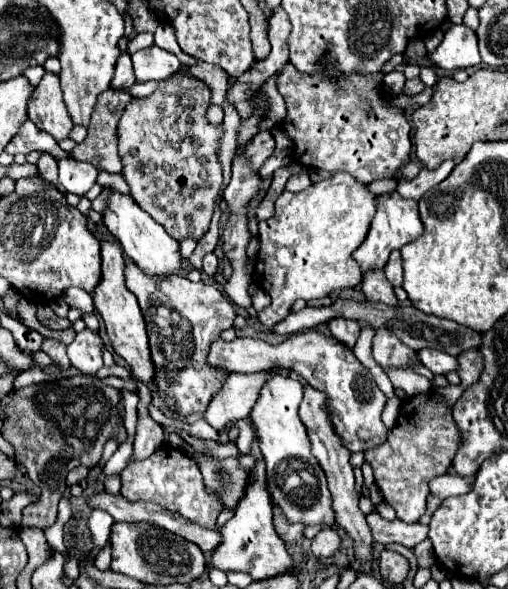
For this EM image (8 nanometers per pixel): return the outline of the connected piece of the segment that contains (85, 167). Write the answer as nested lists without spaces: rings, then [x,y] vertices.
[[[63,158],[59,160],[59,182],[67,192],[73,194],[85,194],[97,180],[97,168],[89,162],[73,160],[73,158]]]

